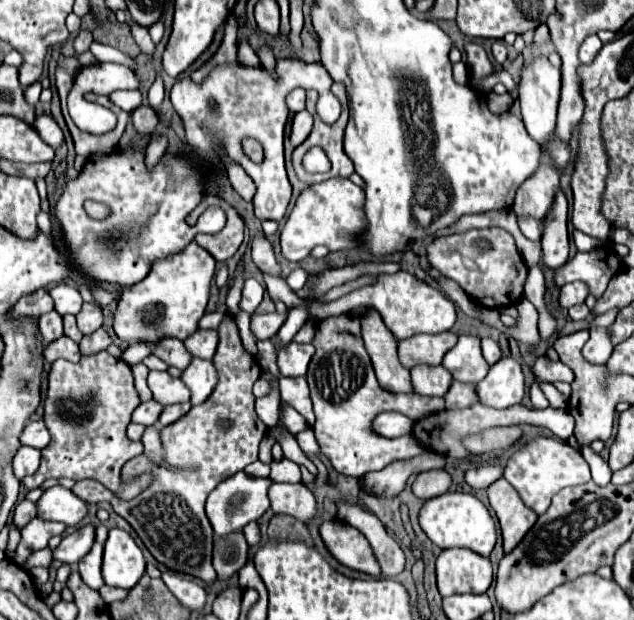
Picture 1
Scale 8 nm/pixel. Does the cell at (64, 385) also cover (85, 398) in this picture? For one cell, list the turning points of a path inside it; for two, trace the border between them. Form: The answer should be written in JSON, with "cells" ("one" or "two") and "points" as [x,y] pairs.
{"cells":"one","points":[[67,383]]}

